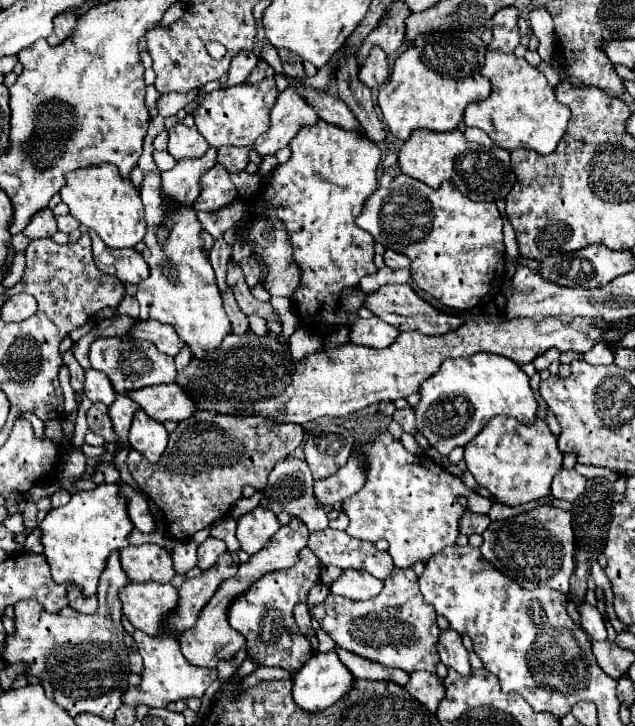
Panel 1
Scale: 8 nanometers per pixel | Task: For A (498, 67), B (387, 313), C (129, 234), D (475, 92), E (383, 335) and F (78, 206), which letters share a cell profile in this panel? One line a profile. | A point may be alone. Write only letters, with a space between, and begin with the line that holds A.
A
B
C F
D
E

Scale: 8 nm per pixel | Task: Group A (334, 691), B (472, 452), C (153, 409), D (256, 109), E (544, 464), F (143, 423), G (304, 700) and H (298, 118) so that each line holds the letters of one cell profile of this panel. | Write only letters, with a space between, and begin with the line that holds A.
A G
B E
C
D
F
H

